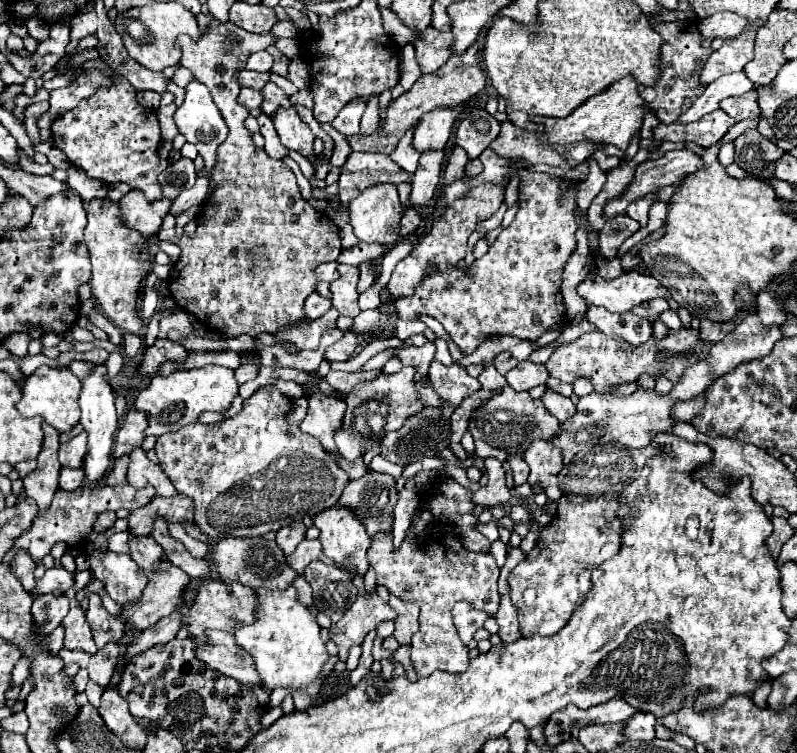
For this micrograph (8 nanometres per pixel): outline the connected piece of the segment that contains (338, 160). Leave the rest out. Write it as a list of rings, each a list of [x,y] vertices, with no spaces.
[[[321,123],[321,127],[332,137],[334,141],[333,155],[330,158],[329,163],[334,167],[342,167],[349,155],[352,153],[352,149],[346,140],[346,138],[338,133],[330,123]]]

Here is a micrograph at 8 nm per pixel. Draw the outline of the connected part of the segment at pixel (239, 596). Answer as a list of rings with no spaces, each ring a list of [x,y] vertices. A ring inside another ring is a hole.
[[[204,579],[198,593],[196,593],[196,601],[190,609],[190,635],[196,641],[204,641],[206,639],[206,629],[222,629],[222,631],[234,631],[236,623],[244,623],[250,625],[250,621],[254,621],[254,591],[250,587],[242,587],[238,583],[232,585],[232,589],[226,587],[226,583],[216,581],[216,579]]]

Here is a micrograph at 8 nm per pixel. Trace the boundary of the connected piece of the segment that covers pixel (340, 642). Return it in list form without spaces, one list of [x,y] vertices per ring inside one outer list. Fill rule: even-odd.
[[[378,593],[358,595],[344,617],[330,627],[330,639],[338,645],[338,659],[346,662],[348,649],[352,645],[362,645],[364,637],[376,629],[378,623],[388,619],[396,619],[396,611],[384,603]]]

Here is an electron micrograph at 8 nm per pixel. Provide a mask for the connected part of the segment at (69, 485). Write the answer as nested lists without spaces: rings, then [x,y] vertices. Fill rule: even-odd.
[[[64,467],[60,471],[60,489],[64,491],[74,491],[78,487],[84,485],[84,473],[82,473],[82,467],[80,469],[70,469],[70,467]]]

